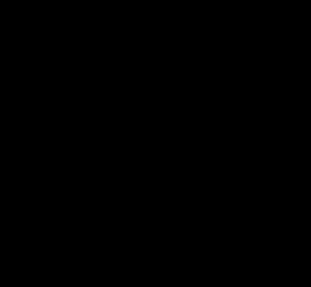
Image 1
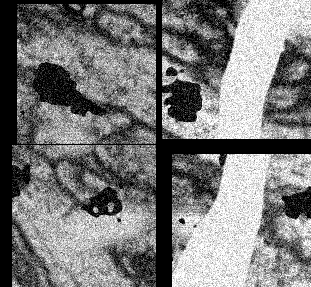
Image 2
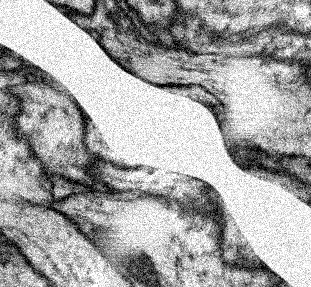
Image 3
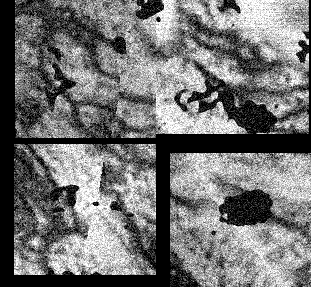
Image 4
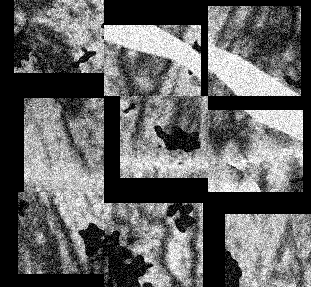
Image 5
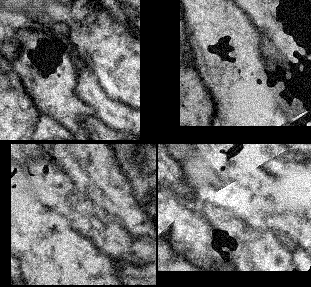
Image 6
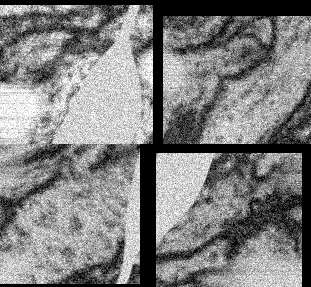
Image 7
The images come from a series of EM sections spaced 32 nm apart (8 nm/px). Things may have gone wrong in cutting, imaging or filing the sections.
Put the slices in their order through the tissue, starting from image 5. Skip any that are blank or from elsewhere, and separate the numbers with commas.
5, 2, 4, 7, 6, 3

